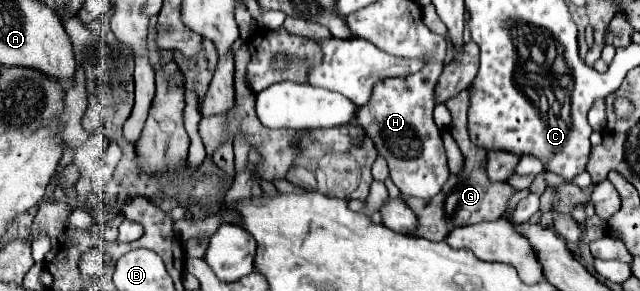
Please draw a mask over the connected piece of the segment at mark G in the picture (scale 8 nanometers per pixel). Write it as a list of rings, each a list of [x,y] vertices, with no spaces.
[[[464,90],[462,94],[448,98],[446,108],[452,114],[452,124],[448,126],[448,132],[454,136],[454,140],[460,146],[460,152],[464,156],[464,166],[458,174],[450,174],[446,186],[442,188],[444,192],[436,194],[430,200],[422,198],[410,198],[404,196],[406,204],[412,204],[414,214],[420,220],[420,226],[416,230],[416,236],[428,238],[428,240],[444,240],[448,232],[456,226],[468,226],[468,224],[478,224],[484,220],[498,220],[508,208],[508,200],[516,194],[516,190],[508,182],[492,182],[486,174],[486,162],[488,162],[488,152],[486,148],[476,146],[470,140],[468,134],[468,108],[470,108],[470,90]]]

